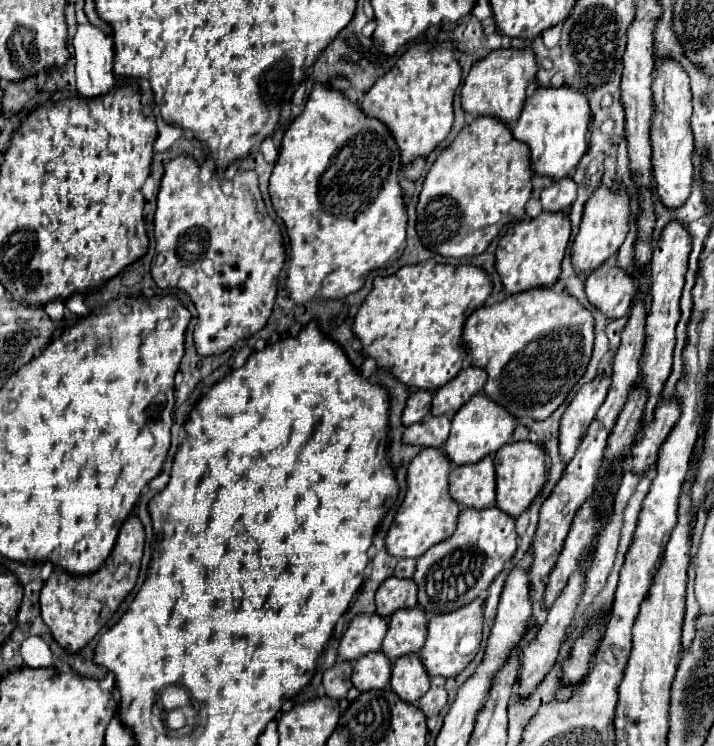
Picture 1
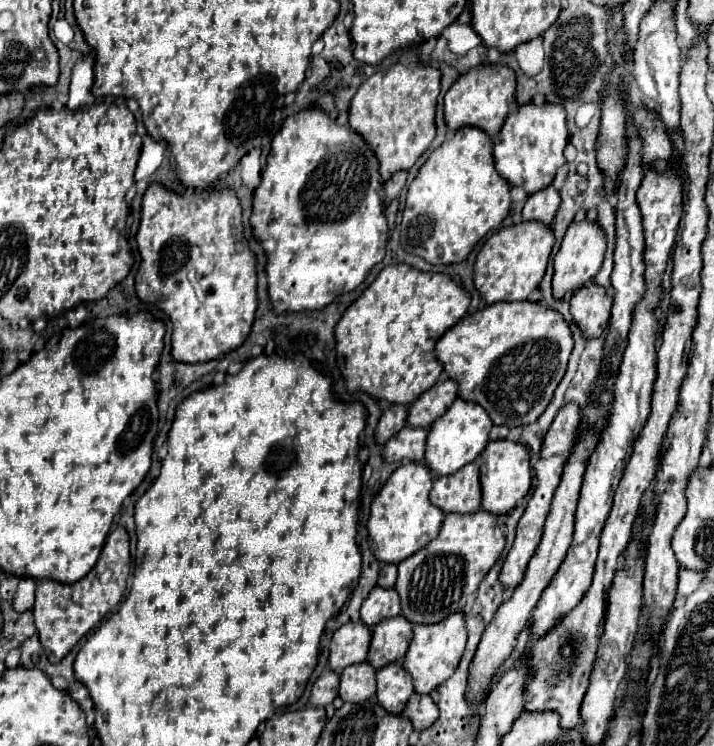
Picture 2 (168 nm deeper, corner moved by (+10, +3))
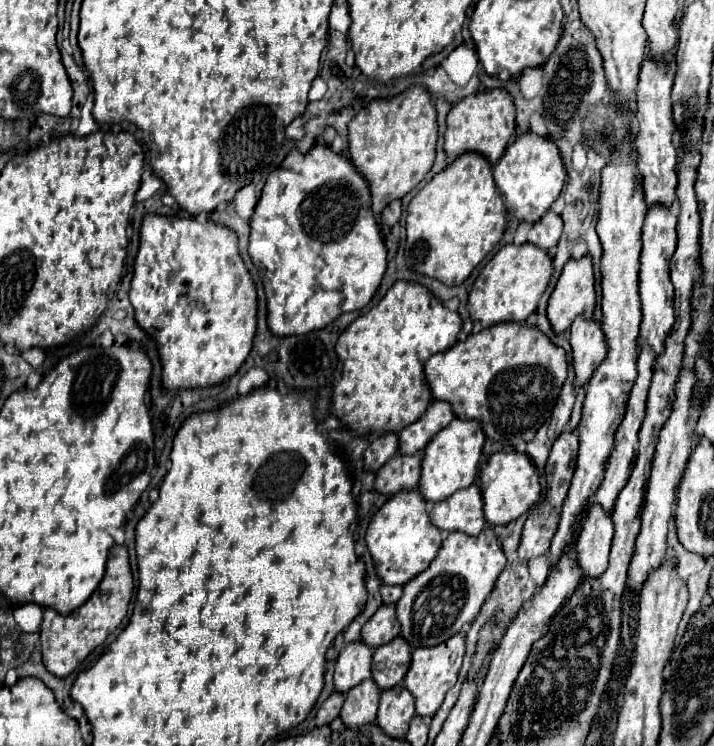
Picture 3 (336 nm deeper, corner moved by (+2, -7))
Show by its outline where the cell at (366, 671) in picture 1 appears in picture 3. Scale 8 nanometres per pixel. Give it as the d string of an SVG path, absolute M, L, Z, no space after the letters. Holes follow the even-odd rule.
M364 680L362 684L354 686L344 700L340 718L344 726L354 728L354 726L364 726L376 720L376 710L378 710L378 696L380 690L374 684L374 680Z

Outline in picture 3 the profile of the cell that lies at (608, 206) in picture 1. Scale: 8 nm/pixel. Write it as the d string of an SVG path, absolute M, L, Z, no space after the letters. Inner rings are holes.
M590 256L568 260L546 308L552 330L556 334L564 332L576 316L584 316L586 320L590 320L594 306L596 292Z

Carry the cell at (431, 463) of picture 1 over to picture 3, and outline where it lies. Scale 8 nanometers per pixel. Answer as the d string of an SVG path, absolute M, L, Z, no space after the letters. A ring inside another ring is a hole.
M418 490L402 492L402 496L394 496L394 500L388 500L374 514L374 518L372 518L372 522L370 522L368 530L366 530L366 546L368 546L368 552L370 552L372 560L374 560L376 576L384 584L390 584L390 586L404 586L408 580L412 580L422 570L426 570L428 564L436 558L436 552L440 550L442 538L444 538L444 534L438 528L430 526L430 516L426 512L426 502L424 502L424 498L420 496Z

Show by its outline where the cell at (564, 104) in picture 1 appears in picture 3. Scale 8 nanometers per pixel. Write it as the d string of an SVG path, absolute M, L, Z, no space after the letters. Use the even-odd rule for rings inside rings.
M526 132L506 148L504 156L494 166L494 182L504 198L508 214L520 222L534 224L550 210L552 202L558 198L566 182L566 170L552 140L536 136L534 132Z

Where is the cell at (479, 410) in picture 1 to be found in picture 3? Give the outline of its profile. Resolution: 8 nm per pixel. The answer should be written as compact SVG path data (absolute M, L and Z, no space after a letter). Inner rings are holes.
M452 420L446 428L438 432L430 440L430 444L424 448L422 454L422 472L420 472L420 484L418 492L426 502L440 502L452 496L454 492L468 488L478 474L478 462L482 456L482 446L484 446L484 432L474 424L474 420Z

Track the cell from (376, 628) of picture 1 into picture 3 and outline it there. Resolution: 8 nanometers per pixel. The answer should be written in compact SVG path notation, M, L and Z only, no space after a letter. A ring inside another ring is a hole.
M364 642L348 644L336 660L336 672L334 672L336 692L346 694L350 688L370 678L370 662L372 662L370 646L366 646Z

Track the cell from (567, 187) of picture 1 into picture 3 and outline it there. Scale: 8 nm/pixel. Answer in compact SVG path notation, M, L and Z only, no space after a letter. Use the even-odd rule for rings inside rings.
M548 210L528 232L528 242L542 248L542 250L552 250L562 234L562 218Z

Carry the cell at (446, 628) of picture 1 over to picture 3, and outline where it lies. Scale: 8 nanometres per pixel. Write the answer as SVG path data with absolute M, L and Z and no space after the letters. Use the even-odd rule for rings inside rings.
M452 636L446 644L438 644L438 648L416 648L412 652L412 664L404 676L404 686L416 698L416 714L426 718L434 716L436 710L442 706L446 692L456 684L458 670L464 658L464 636Z

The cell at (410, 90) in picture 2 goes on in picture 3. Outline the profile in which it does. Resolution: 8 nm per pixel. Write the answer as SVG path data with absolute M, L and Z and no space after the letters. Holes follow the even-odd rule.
M412 86L388 100L372 100L350 120L346 156L354 164L356 172L368 182L372 192L372 210L376 214L422 182L434 164L436 138L436 108L432 96L420 86Z

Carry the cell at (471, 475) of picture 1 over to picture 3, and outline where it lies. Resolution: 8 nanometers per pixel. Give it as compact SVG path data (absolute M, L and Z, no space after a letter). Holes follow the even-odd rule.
M476 484L458 490L450 498L436 502L430 512L430 522L442 532L464 532L476 536L482 532L486 520L482 516L482 496Z

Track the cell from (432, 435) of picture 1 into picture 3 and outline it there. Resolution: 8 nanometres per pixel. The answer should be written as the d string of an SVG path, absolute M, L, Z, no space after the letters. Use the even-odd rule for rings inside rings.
M396 454L376 474L374 490L384 496L394 496L400 490L414 490L420 482L420 458Z

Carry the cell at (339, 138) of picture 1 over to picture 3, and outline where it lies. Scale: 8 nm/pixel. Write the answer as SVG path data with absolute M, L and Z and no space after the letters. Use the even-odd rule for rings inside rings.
M318 142L308 154L292 150L276 168L250 218L248 254L260 272L268 300L268 328L274 336L298 336L324 328L344 312L364 308L376 294L386 270L386 246L378 218L370 210L366 180L344 154L334 154Z

